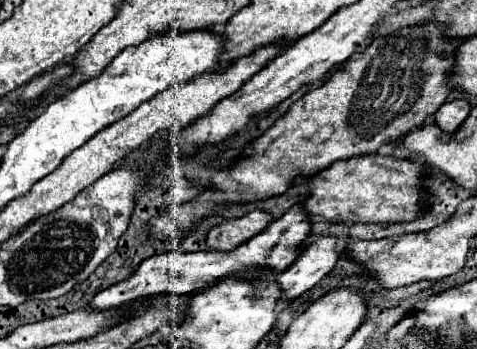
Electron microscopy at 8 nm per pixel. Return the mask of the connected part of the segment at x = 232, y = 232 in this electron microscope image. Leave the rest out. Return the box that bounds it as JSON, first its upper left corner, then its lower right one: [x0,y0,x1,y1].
[207,211,273,251]

